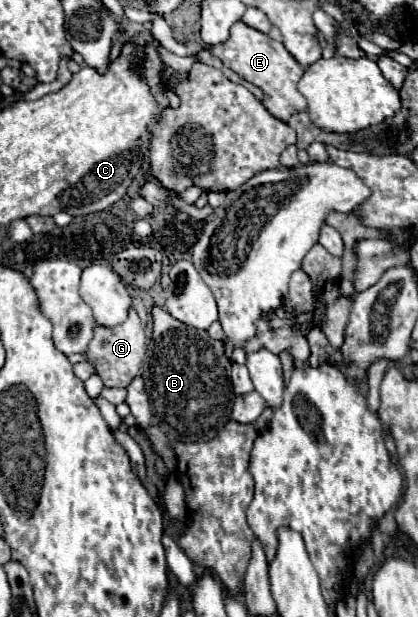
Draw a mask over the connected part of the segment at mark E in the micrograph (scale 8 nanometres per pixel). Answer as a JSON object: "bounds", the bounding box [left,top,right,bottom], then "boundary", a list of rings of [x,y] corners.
{"bounds":[210,21,306,121],"boundary":[[[238,21],[232,29],[230,29],[230,39],[222,45],[216,45],[210,49],[216,57],[220,57],[220,61],[230,67],[234,73],[238,73],[244,81],[260,87],[264,91],[264,99],[262,105],[268,107],[268,111],[280,119],[280,121],[288,121],[294,113],[304,111],[306,109],[306,99],[304,95],[296,89],[300,77],[304,75],[302,65],[286,51],[286,47],[280,41],[270,39],[268,35],[244,25],[242,21]]]}

